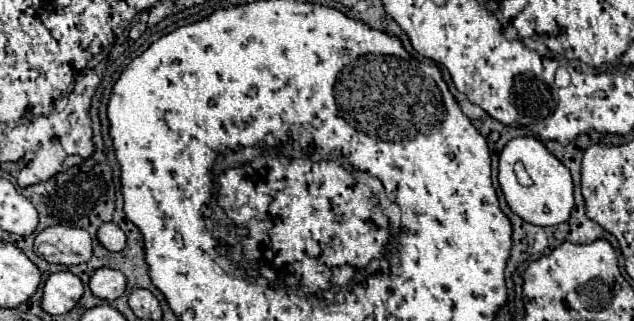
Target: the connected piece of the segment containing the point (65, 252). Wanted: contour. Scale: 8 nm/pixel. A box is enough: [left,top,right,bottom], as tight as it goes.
[34,226,92,266]

